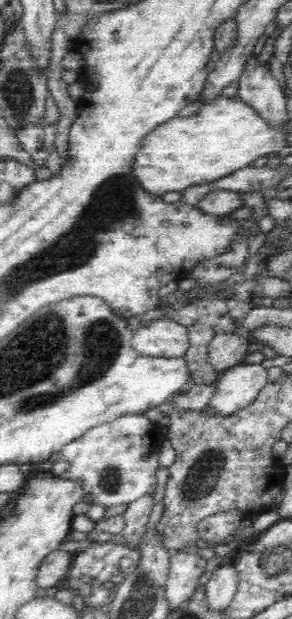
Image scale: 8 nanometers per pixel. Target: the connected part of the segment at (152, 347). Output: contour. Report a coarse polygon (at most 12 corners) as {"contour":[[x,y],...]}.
{"contour":[[159,317],[132,332],[141,356],[179,356],[189,331]]}

